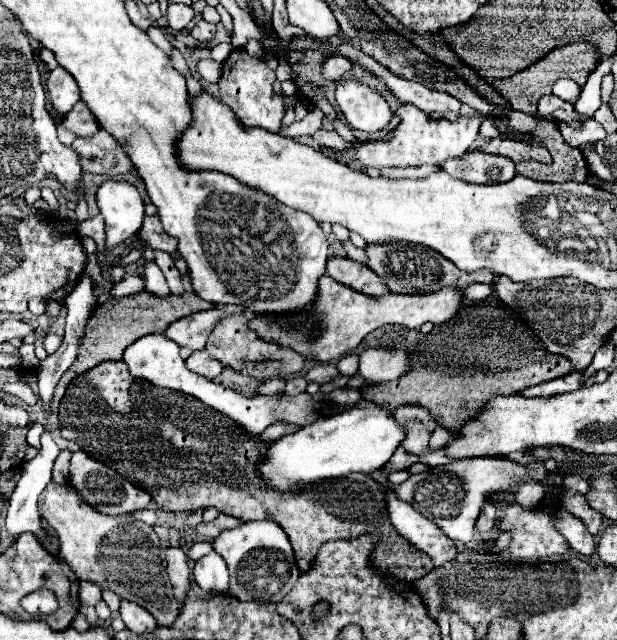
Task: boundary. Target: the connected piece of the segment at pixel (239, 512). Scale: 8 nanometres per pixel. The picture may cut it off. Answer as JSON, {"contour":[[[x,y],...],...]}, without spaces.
{"contour":[[[111,360],[111,362],[101,362],[101,364],[97,364],[95,368],[91,368],[89,372],[83,372],[81,376],[77,376],[77,380],[73,380],[73,382],[69,384],[69,388],[67,388],[67,392],[65,392],[63,400],[61,400],[61,406],[59,406],[59,424],[61,424],[61,430],[63,430],[63,432],[61,432],[63,438],[75,440],[81,448],[85,448],[85,452],[89,452],[89,454],[91,454],[93,458],[97,458],[99,462],[103,462],[103,464],[111,466],[113,470],[117,470],[125,480],[129,480],[131,484],[137,484],[137,488],[145,488],[145,492],[151,494],[153,502],[155,502],[161,510],[173,510],[173,512],[177,512],[177,510],[199,510],[199,508],[215,506],[215,508],[219,508],[221,512],[231,514],[231,516],[237,516],[237,518],[241,518],[241,520],[245,520],[245,522],[247,522],[247,520],[273,520],[273,522],[277,522],[281,528],[285,528],[285,534],[287,534],[289,540],[291,540],[291,546],[293,546],[293,552],[295,552],[295,558],[297,558],[297,566],[299,566],[301,572],[309,572],[309,568],[311,568],[311,564],[313,564],[313,560],[315,560],[319,548],[321,548],[323,544],[327,544],[329,540],[341,540],[341,538],[351,540],[351,538],[357,538],[357,536],[363,536],[363,534],[379,536],[381,542],[389,542],[389,546],[375,546],[373,552],[371,552],[371,566],[373,566],[375,570],[379,570],[381,574],[389,574],[389,576],[395,576],[397,580],[413,582],[413,580],[417,580],[417,578],[423,578],[429,570],[433,570],[433,560],[429,560],[429,556],[425,556],[425,552],[421,552],[421,550],[417,550],[417,548],[411,550],[411,544],[393,528],[393,524],[389,524],[389,516],[385,516],[385,490],[383,490],[383,486],[381,486],[377,480],[373,480],[371,476],[361,476],[361,474],[357,474],[357,476],[341,476],[341,478],[337,478],[337,480],[323,482],[323,484],[319,484],[317,488],[313,486],[313,488],[309,488],[309,490],[303,490],[303,492],[299,492],[299,494],[281,494],[281,492],[273,492],[273,490],[259,488],[259,484],[255,484],[255,482],[257,482],[257,478],[255,478],[255,464],[257,464],[259,456],[263,456],[265,446],[259,448],[257,438],[247,438],[247,436],[241,432],[241,428],[239,428],[233,420],[221,416],[219,412],[215,412],[215,410],[211,410],[209,406],[201,404],[201,402],[199,402],[197,398],[193,398],[193,396],[185,396],[183,392],[173,392],[173,390],[169,390],[169,388],[157,388],[155,384],[149,384],[147,380],[133,380],[133,376],[129,376],[129,368],[125,368],[125,362],[123,362],[123,360],[119,360],[119,362],[113,362],[113,360]]]}

